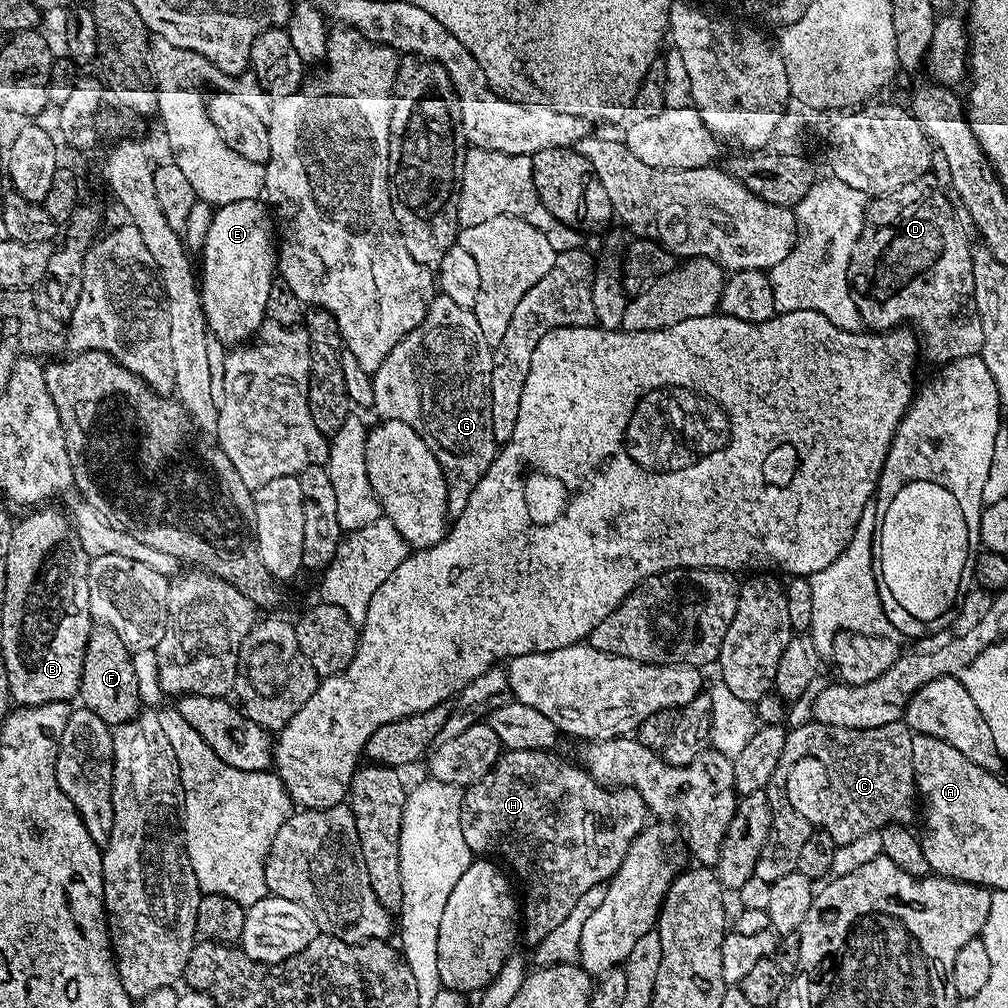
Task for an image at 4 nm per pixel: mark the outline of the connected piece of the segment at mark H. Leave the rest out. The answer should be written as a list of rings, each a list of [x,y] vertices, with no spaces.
[[[534,750],[505,751],[497,760],[496,765],[481,780],[467,785],[462,792],[464,797],[462,802],[462,834],[466,837],[466,846],[470,846],[473,857],[491,858],[503,865],[514,877],[515,883],[518,885],[519,895],[522,897],[522,940],[523,943],[525,940],[529,946],[540,944],[542,938],[546,938],[546,934],[550,934],[550,930],[555,930],[570,915],[570,910],[574,910],[574,906],[578,906],[578,898],[582,898],[582,894],[586,894],[586,890],[594,890],[594,886],[599,884],[607,885],[612,875],[622,866],[622,858],[626,858],[626,854],[630,850],[630,842],[634,842],[636,835],[646,827],[646,821],[649,819],[647,816],[650,816],[650,810],[642,802],[642,796],[633,788],[600,784],[588,773],[588,769],[579,763],[576,763],[577,765],[563,764],[558,757],[552,755],[556,754],[548,750],[539,752]]]

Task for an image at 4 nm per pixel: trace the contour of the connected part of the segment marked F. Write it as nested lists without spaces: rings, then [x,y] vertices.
[[[96,624],[86,642],[86,658],[82,666],[82,678],[78,700],[83,707],[90,709],[102,722],[110,726],[125,724],[140,715],[140,676],[136,673],[132,649],[110,630],[110,626]]]

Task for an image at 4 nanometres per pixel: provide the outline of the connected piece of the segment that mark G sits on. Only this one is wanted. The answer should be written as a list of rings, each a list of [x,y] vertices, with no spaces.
[[[436,294],[425,317],[417,328],[409,331],[387,354],[385,361],[371,375],[374,386],[372,408],[381,421],[397,419],[416,430],[444,471],[448,497],[451,500],[470,498],[474,486],[496,461],[498,445],[492,433],[490,414],[490,378],[494,349],[482,338],[478,318],[471,308],[458,306],[451,298]]]

